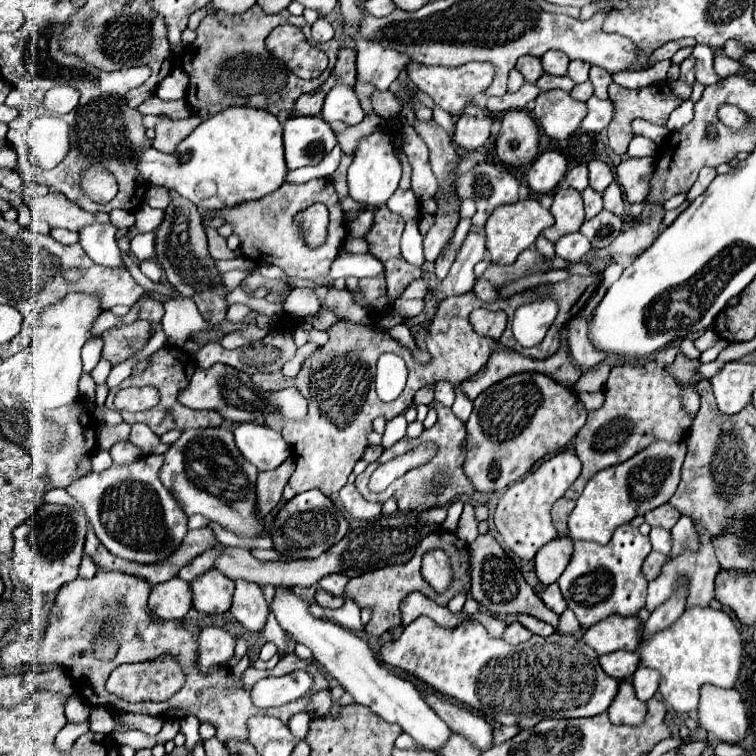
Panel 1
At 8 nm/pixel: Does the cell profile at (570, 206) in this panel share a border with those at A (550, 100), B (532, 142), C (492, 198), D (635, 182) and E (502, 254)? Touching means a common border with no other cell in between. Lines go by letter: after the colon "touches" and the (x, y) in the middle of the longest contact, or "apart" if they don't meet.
A: apart
B: apart
C: apart
D: apart
E: touches (553, 221)

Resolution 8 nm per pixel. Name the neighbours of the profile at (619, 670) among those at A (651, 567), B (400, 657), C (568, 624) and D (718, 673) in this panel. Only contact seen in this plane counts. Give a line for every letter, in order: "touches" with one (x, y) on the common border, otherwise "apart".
A: apart
B: touches (605, 672)
C: apart
D: touches (639, 657)

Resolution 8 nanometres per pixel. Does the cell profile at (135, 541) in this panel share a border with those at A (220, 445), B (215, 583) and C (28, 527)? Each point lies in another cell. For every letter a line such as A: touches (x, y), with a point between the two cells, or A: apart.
A: touches (168, 489)
B: apart
C: touches (85, 515)

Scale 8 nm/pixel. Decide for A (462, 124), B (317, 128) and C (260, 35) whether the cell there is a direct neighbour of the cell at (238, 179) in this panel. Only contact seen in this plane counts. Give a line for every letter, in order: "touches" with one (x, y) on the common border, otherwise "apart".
A: apart
B: touches (283, 148)
C: touches (247, 106)

